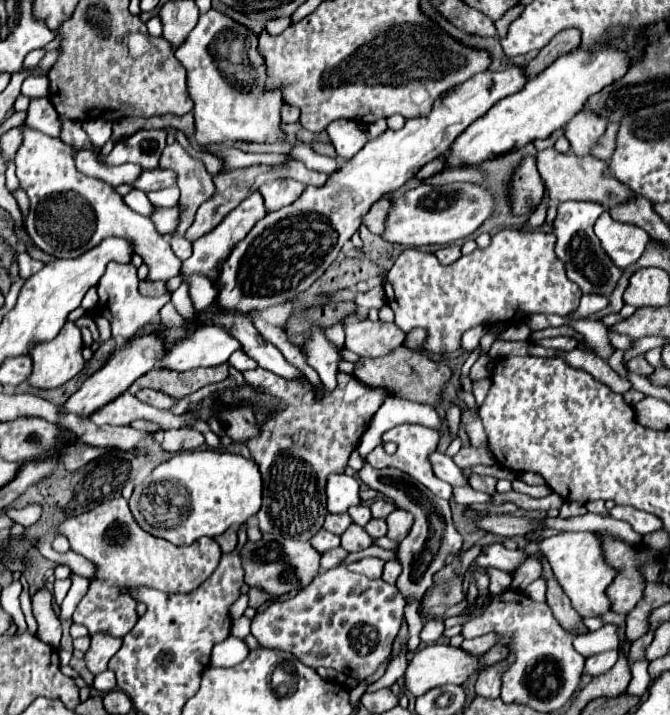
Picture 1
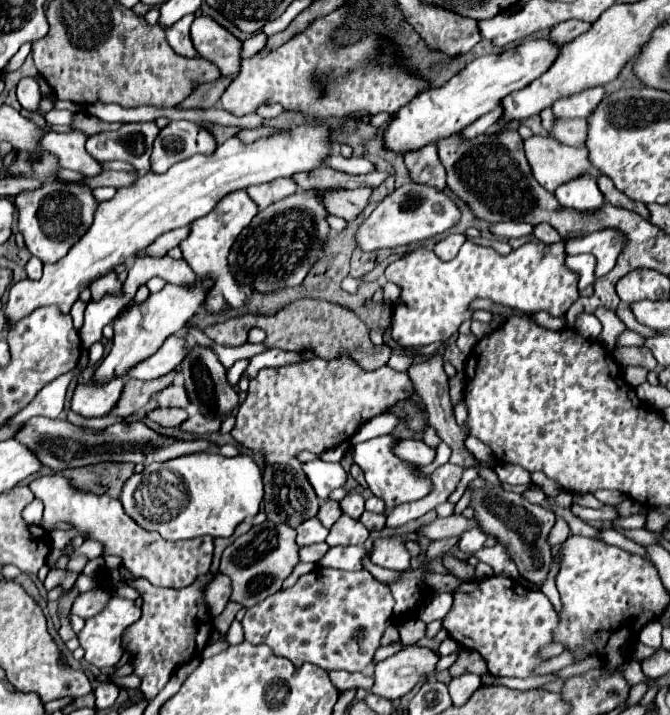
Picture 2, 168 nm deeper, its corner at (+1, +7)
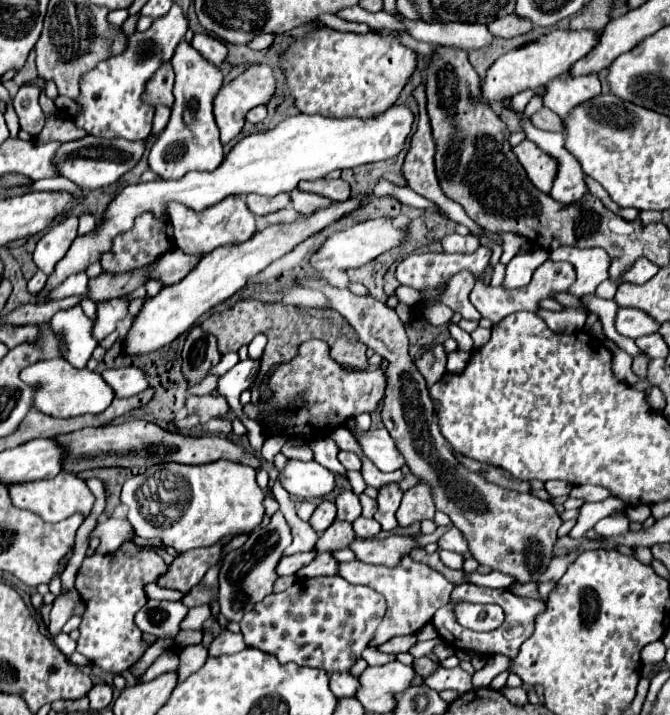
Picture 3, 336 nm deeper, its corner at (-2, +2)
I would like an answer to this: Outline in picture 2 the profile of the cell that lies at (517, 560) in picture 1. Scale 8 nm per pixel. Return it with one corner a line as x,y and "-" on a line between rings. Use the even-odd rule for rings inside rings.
469,528
459,536
457,546
461,552
475,552
475,550
483,548
485,540
487,540
487,536
479,528

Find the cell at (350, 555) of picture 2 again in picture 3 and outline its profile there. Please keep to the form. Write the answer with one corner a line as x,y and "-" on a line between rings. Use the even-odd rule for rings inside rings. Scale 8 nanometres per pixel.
318,553
320,557
316,557
310,565
302,567
296,575
298,577
320,577
320,575
338,575
336,573
336,565
340,565
332,553

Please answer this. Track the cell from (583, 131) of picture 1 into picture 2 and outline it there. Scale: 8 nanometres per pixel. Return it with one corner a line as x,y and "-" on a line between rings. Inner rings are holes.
595,86
595,88
581,90
577,94
565,96
561,100
555,100
551,104
551,110
555,116
561,116
561,118
587,118
589,112
601,102
601,98
603,98
603,86

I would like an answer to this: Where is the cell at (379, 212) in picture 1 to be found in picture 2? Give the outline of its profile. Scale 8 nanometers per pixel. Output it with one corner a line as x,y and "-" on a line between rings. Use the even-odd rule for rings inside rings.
371,188
325,190
319,196
321,196
321,202
329,214
345,218
349,222
367,206
369,196
371,196

